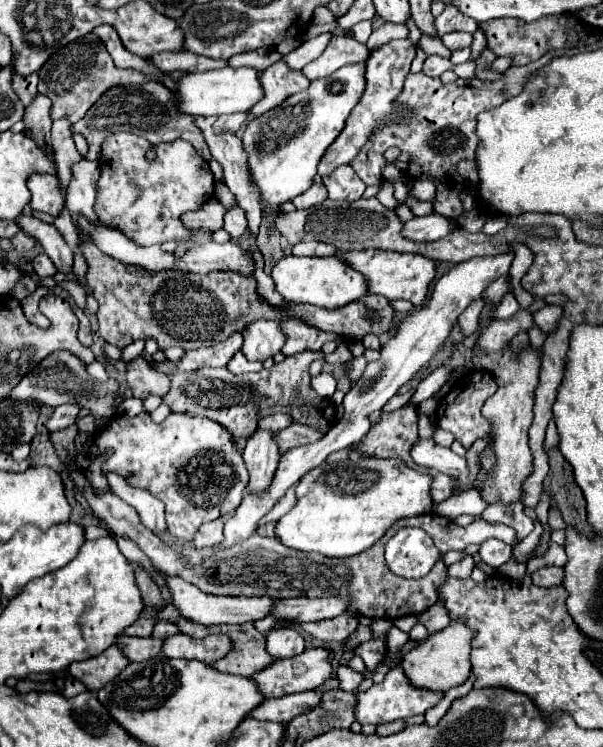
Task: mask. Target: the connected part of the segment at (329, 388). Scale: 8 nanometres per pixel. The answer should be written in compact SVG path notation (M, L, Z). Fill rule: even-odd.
M320 373L316 377L312 377L312 389L320 395L320 397L326 397L330 399L332 393L336 391L336 379L328 373Z

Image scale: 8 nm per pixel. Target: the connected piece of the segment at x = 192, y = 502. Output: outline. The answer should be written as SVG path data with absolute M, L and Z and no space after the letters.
M140 413L132 419L114 415L96 437L96 443L104 443L104 447L114 451L102 469L122 477L132 473L128 479L130 485L148 489L166 505L168 533L184 541L192 541L202 523L232 513L246 491L248 473L236 439L226 427L206 417L170 413L164 421L156 423L148 413Z

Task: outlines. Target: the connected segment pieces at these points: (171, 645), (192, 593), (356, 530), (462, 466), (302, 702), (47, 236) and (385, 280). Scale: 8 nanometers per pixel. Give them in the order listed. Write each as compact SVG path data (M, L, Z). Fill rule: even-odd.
M178 633L174 637L168 637L164 643L166 657L182 657L182 659L198 659L204 663L214 663L226 653L230 653L230 637L228 635L208 635L204 639L196 639L192 635Z
M166 577L166 581L172 591L174 605L180 609L180 613L196 623L202 623L202 625L258 621L258 619L268 617L270 609L274 609L276 601L280 601L280 599L270 599L270 597L218 597L218 595L208 595L208 593L200 591L198 587L184 581L182 577Z
M362 459L358 463L354 461L342 461L342 463L328 463L324 461L316 469L308 471L296 485L296 505L276 521L274 535L276 539L298 551L308 553L320 553L324 557L352 557L366 549L370 549L384 531L396 523L398 519L422 515L432 511L432 499L430 499L430 477L424 473L418 473L414 469L408 469L396 459Z
M418 437L418 441L414 441L414 447L410 447L410 457L420 467L430 467L430 469L446 473L450 477L458 477L462 489L472 487L472 483L466 479L466 475L468 475L466 459L458 457L448 447L440 447L432 439Z
M302 691L284 695L278 699L264 699L260 707L256 707L250 715L254 719L262 721L278 721L278 723L290 723L294 717L308 713L322 701L322 691Z
M26 215L16 217L16 221L20 223L20 227L26 233L30 233L34 239L40 241L44 253L52 259L52 263L56 265L56 269L60 273L64 273L64 275L72 273L72 263L74 263L72 251L70 251L64 237L60 235L60 231L54 225L48 225L44 221L36 219L36 217L26 217Z
M366 249L366 251L346 251L342 253L342 259L358 269L364 279L368 281L368 293L384 295L386 299L408 299L414 303L414 307L422 307L428 295L428 287L436 277L436 261L412 255L412 253L398 253L398 251L380 251L380 249Z

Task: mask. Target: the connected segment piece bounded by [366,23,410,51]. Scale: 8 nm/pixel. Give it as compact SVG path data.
M380 23L374 31L372 31L372 35L370 35L370 39L368 39L368 49L370 51L374 51L374 49L378 49L380 45L384 45L384 43L388 43L390 39L404 39L406 35L408 35L410 31L408 31L408 27L406 25L390 25L390 23Z

